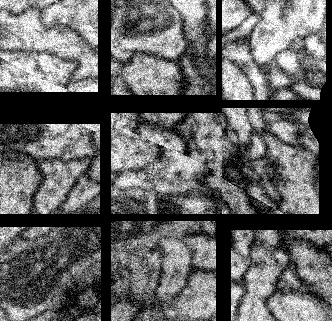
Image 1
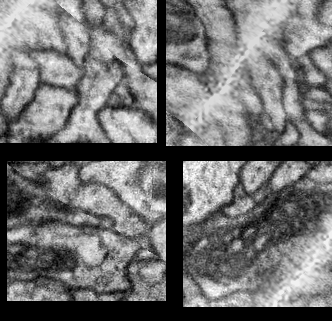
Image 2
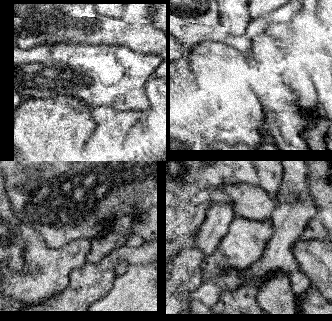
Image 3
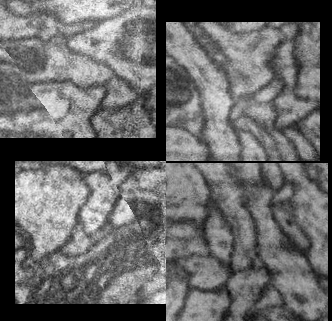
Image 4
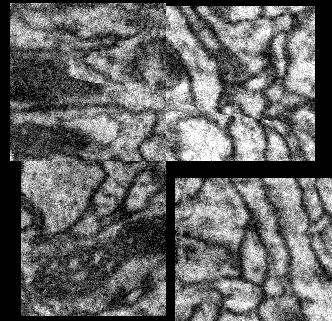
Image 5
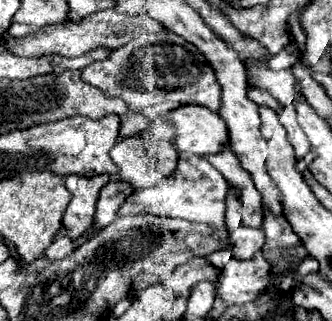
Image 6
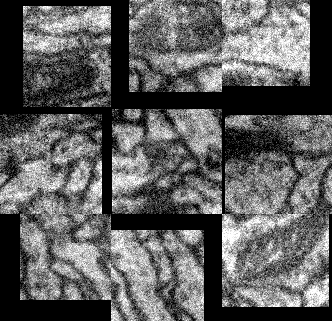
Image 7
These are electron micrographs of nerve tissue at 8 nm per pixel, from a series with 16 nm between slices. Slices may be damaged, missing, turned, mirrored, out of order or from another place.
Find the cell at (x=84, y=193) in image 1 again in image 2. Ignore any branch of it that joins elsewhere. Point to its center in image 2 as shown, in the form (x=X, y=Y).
(x=293, y=170)

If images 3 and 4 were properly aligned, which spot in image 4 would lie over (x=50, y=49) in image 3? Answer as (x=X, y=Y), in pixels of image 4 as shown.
(x=12, y=115)

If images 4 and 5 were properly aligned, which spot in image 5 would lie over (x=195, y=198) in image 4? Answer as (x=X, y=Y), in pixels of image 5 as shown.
(x=233, y=221)

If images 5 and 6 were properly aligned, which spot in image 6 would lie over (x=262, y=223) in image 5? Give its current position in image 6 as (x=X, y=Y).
(x=241, y=192)

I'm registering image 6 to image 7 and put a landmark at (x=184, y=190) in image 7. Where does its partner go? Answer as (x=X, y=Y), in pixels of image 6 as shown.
(x=305, y=292)

